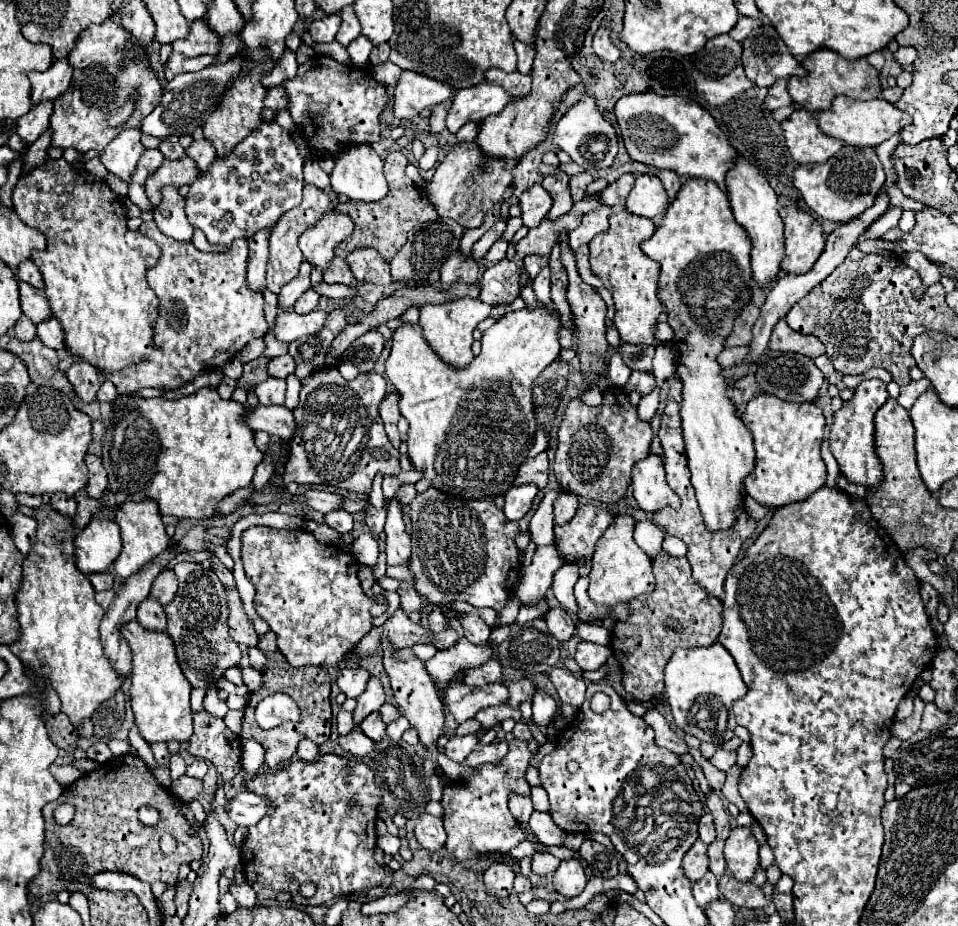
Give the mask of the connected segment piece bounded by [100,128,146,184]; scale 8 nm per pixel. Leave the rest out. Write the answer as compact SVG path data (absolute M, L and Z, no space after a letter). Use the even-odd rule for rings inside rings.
M122 130L108 148L100 154L102 164L120 180L128 182L132 180L132 172L136 170L138 158L144 152L144 144L140 142L140 130Z

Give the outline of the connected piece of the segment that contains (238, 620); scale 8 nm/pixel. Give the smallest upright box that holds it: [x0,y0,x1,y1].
[228,590,260,648]

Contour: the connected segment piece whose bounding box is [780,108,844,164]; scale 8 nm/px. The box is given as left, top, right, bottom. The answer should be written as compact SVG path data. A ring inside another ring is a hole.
M804 108L794 110L780 126L786 146L798 164L826 162L844 146L842 140L824 134L818 128L816 116Z

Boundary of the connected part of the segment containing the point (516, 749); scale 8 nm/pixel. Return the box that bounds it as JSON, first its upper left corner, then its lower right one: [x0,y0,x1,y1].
[440,740,532,860]

